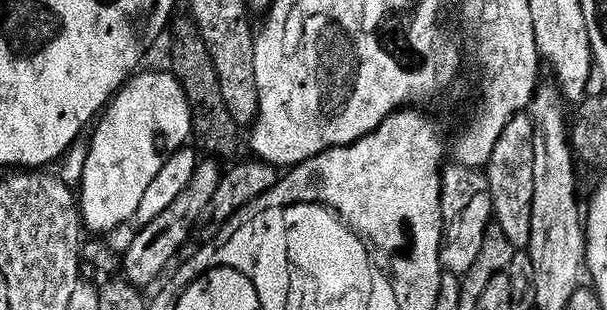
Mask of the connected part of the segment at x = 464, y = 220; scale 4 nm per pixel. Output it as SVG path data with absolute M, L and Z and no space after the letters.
M457 162L444 166L441 209L443 248L440 249L440 265L444 272L462 277L469 273L469 269L473 269L481 253L481 241L485 241L487 228L493 223L491 190L486 174L479 169L463 167Z

